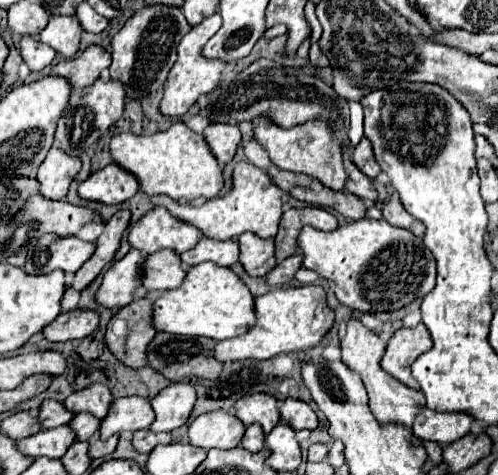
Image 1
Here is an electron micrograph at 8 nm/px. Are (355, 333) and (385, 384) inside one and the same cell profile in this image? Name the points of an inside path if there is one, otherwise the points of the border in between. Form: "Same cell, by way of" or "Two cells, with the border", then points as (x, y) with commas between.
Same cell, by way of (361, 364)

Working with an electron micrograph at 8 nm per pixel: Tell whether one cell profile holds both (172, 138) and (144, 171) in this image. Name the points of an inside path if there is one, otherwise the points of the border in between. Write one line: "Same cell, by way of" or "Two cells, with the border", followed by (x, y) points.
Same cell, by way of (167, 159)

